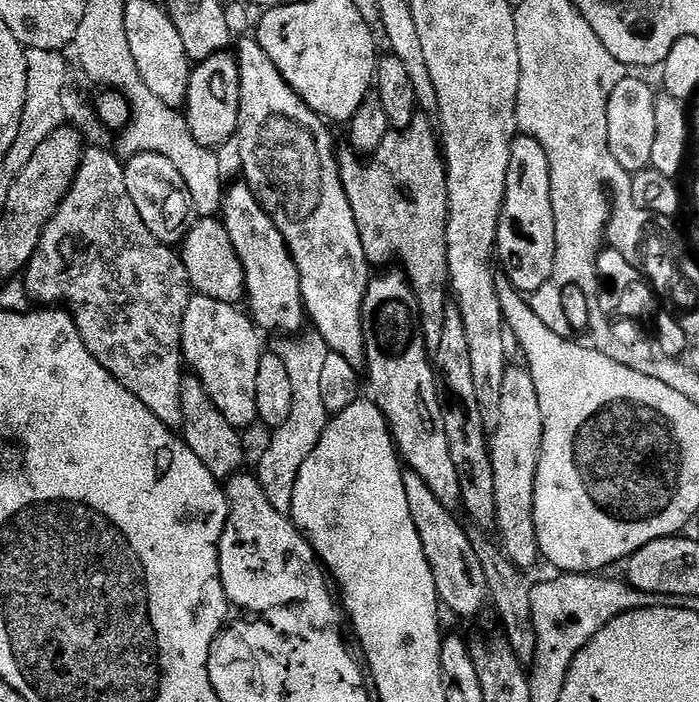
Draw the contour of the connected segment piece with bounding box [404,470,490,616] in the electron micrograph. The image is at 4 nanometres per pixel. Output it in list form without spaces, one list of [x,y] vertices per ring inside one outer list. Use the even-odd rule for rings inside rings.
[[[405,471],[406,503],[410,505],[410,518],[414,518],[414,530],[418,530],[418,538],[422,538],[422,550],[426,554],[426,562],[430,562],[430,570],[434,574],[436,594],[441,605],[448,608],[456,616],[476,616],[489,603],[486,576],[482,565],[474,554],[463,523],[456,521],[453,509],[442,506],[438,502],[438,494],[422,482],[416,472]]]

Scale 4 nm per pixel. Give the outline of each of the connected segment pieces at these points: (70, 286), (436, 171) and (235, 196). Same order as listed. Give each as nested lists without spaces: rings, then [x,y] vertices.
[[[89,147],[83,158],[80,160],[80,169],[76,175],[76,180],[70,186],[62,206],[50,218],[34,254],[30,258],[27,268],[22,273],[24,288],[33,301],[41,300],[41,305],[52,306],[57,302],[55,300],[64,299],[67,311],[72,314],[72,321],[76,324],[78,334],[82,342],[86,342],[86,350],[98,358],[98,362],[105,370],[112,375],[126,390],[130,390],[158,418],[166,427],[173,430],[179,429],[182,425],[182,382],[185,378],[186,365],[182,359],[180,350],[180,327],[184,311],[188,301],[192,299],[194,292],[188,283],[186,266],[180,260],[179,255],[169,245],[162,243],[150,230],[146,230],[146,222],[142,222],[142,214],[138,214],[138,206],[134,206],[134,198],[130,198],[130,190],[126,190],[126,178],[124,177],[124,164],[121,157],[115,151],[107,152],[104,148]]]
[[[418,112],[409,127],[390,130],[370,159],[345,148],[337,153],[337,164],[369,265],[384,264],[392,258],[402,262],[401,269],[408,277],[408,283],[412,285],[420,307],[424,343],[427,344],[429,353],[435,354],[442,342],[444,319],[450,306],[450,281],[445,232],[449,214],[448,177],[433,121],[431,124],[424,113]]]
[[[237,182],[233,188],[231,185],[225,191],[222,219],[226,234],[230,234],[230,242],[234,242],[234,250],[242,262],[246,311],[252,317],[253,324],[264,334],[299,333],[305,327],[303,324],[306,324],[306,313],[304,299],[300,293],[298,266],[278,226],[274,226],[266,210],[262,210],[247,184]]]

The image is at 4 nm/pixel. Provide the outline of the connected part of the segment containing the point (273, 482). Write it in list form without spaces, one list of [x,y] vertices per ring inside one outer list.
[[[315,330],[305,331],[295,338],[277,340],[280,341],[274,345],[274,351],[282,358],[282,362],[286,362],[286,370],[290,370],[294,402],[290,406],[290,418],[286,418],[286,422],[282,422],[282,426],[271,433],[272,441],[260,456],[258,475],[262,490],[266,490],[266,498],[270,498],[270,506],[278,510],[280,518],[288,518],[292,514],[294,486],[298,486],[302,462],[306,462],[306,458],[314,454],[314,446],[318,446],[330,419],[326,402],[322,402],[322,370],[330,349]]]

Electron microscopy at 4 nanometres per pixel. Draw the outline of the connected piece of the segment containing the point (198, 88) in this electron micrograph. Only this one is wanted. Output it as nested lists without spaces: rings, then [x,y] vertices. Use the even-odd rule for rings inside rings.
[[[219,52],[193,67],[188,83],[186,121],[194,142],[203,148],[219,149],[219,144],[237,135],[240,126],[240,71],[235,55]]]

